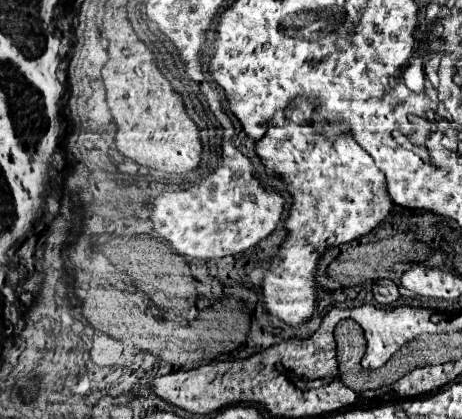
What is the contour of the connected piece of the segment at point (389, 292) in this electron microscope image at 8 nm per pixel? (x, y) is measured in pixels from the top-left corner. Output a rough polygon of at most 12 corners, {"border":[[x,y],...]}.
{"border":[[388,278],[372,286],[376,302],[392,304],[400,298],[398,286]]}

